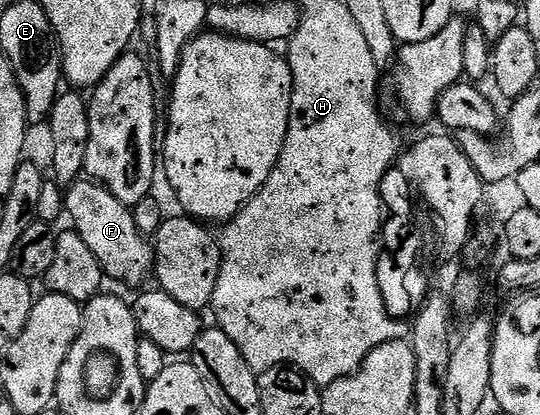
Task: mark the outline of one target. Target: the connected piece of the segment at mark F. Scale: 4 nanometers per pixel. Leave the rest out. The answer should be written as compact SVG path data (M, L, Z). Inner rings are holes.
M81 178L64 192L64 211L67 219L72 219L71 227L90 246L98 266L102 266L109 281L117 280L120 284L129 284L139 289L144 279L151 277L156 263L153 245L140 233L136 225L136 216L129 205L118 202L110 190L97 184L91 178Z

